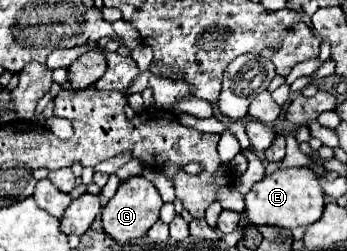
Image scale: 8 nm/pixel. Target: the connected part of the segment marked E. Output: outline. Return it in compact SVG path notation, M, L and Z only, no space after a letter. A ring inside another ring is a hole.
M280 168L270 176L264 176L252 186L244 196L246 200L246 220L252 226L278 226L278 228L296 228L310 226L320 220L324 210L324 190L310 168Z

